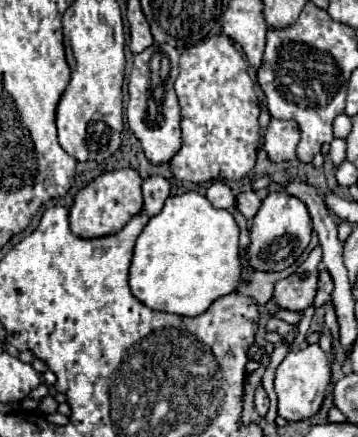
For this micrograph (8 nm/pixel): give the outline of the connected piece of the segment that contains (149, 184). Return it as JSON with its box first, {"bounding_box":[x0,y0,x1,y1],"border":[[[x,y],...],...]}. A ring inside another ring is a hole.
{"bounding_box":[142,176,170,216],"border":[[[150,176],[142,184],[144,194],[144,210],[148,216],[156,216],[162,210],[162,204],[170,196],[170,182],[162,176]]]}

